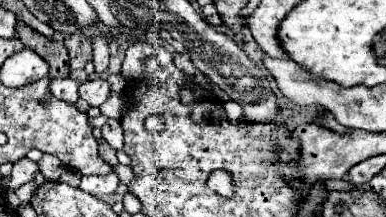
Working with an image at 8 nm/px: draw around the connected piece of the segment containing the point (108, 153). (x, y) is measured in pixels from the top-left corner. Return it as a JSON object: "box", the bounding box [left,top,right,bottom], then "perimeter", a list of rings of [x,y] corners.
{"box":[99,141,119,167],"perimeter":[[[99,141],[99,153],[101,153],[101,157],[111,165],[111,167],[115,167],[115,165],[119,165],[119,161],[117,161],[117,155],[115,155],[115,149],[109,145],[109,143],[105,143],[105,141]]]}

